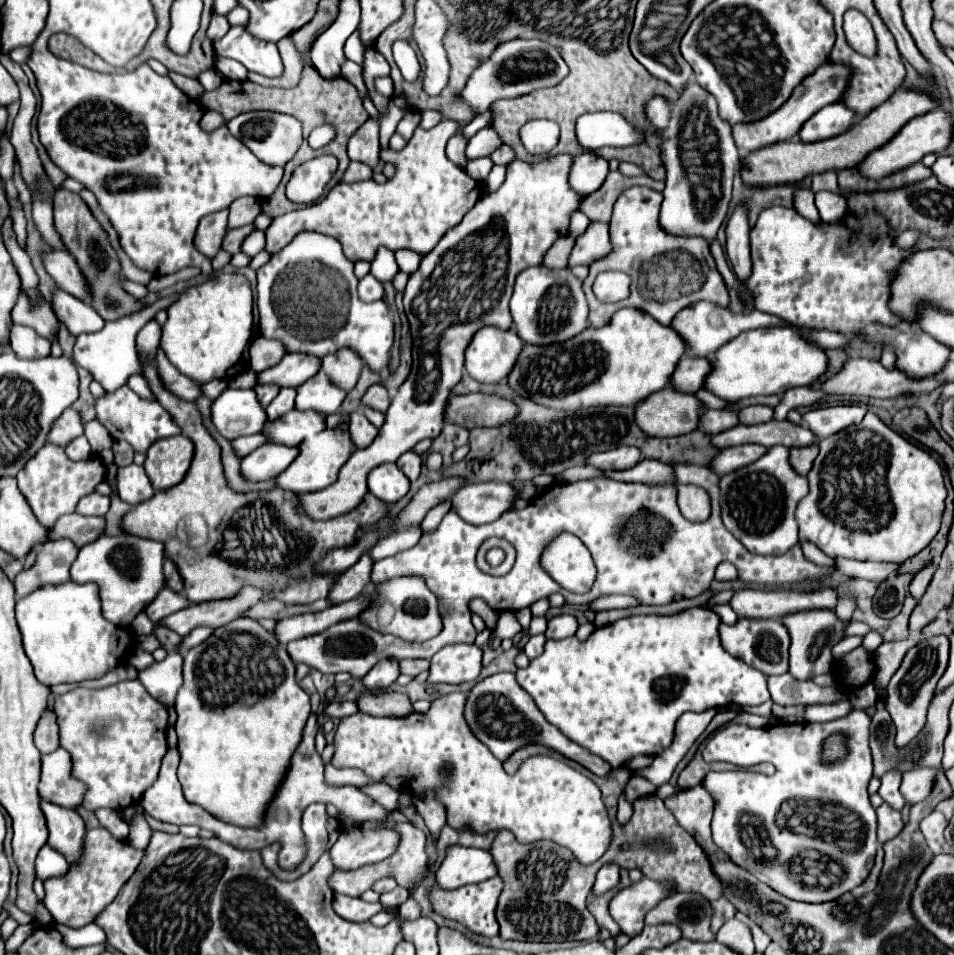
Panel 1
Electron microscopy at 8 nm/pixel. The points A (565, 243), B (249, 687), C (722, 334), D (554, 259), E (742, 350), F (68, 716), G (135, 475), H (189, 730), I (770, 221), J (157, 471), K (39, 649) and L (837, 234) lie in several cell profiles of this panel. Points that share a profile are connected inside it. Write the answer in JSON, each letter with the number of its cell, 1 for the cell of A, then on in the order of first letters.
{"A":1,"B":2,"C":3,"D":1,"E":4,"F":5,"G":6,"H":2,"I":7,"J":8,"K":9,"L":7}

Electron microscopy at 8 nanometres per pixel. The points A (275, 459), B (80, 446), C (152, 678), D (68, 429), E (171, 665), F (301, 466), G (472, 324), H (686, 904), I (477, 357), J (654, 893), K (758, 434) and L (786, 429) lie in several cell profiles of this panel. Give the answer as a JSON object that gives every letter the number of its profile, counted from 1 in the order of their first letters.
{"A":1,"B":2,"C":3,"D":4,"E":3,"F":5,"G":6,"H":7,"I":8,"J":9,"K":10,"L":10}

